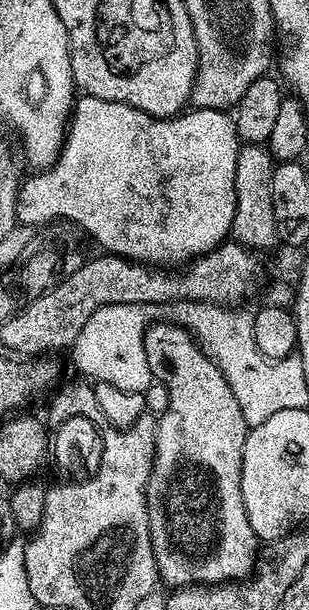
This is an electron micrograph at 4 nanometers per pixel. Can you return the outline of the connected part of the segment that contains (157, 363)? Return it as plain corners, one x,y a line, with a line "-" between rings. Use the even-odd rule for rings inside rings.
156,321
149,326
144,335
146,345
146,357
152,370
153,376
164,383
168,383
168,408
156,421
156,453
155,464
160,468
168,467
164,471
164,508
161,511
153,510
150,515
150,526
152,528
152,548
156,554
156,568
160,570
159,582
168,586
168,589
177,587
190,587
193,585
219,585
229,581
247,579
252,574
258,558
258,540
254,529
250,529
250,521
246,517
246,505
242,505
242,453
244,442
250,430
247,421
242,417
242,409
238,409
238,401
234,393
230,393
230,385
226,377
218,369
218,365
205,351
200,348
199,342
186,328
177,325
175,322
160,323

